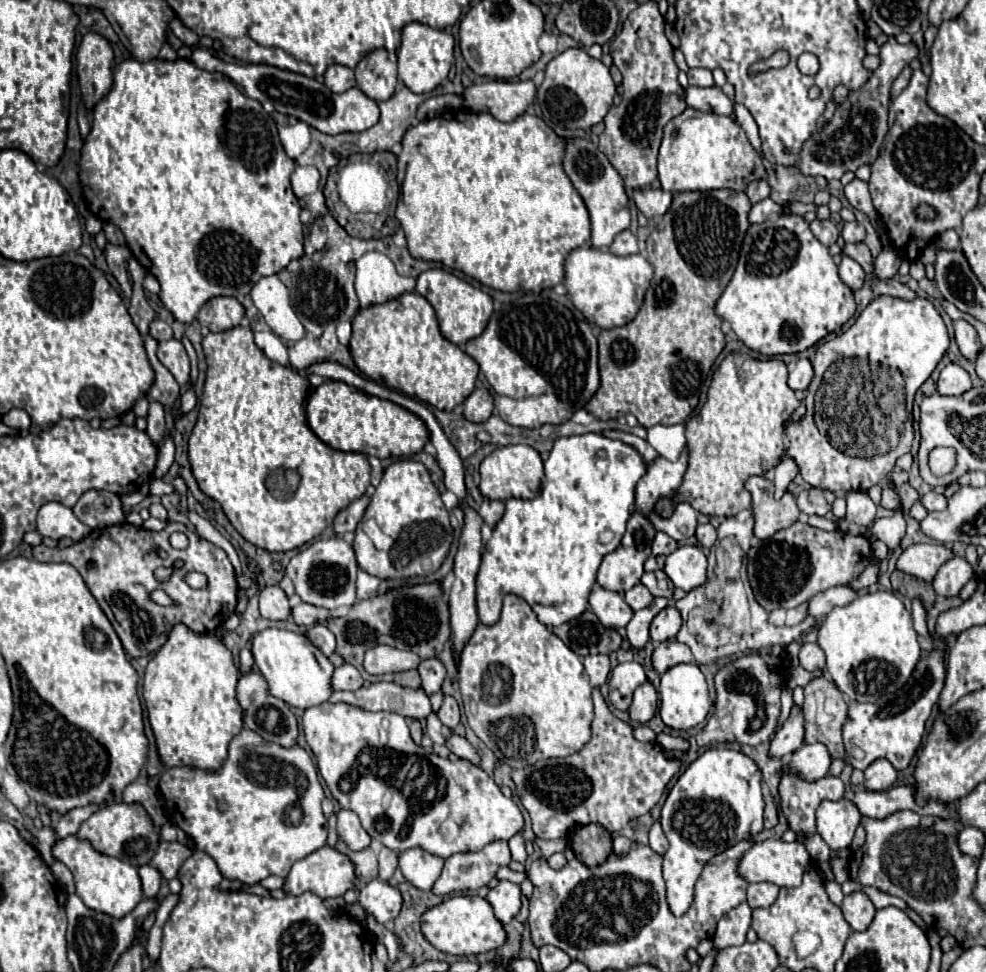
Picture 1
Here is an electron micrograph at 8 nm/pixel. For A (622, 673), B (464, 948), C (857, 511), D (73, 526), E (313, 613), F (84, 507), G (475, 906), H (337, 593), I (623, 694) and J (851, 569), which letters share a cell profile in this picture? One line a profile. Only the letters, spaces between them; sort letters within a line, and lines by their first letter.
A I
B G
C
D
E
F
H
J

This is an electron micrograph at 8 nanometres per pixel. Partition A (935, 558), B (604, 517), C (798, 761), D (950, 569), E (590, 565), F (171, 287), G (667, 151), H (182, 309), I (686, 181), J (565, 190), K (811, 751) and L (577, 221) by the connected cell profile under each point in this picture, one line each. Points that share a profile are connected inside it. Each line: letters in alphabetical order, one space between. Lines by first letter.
A
B E
C K
D
F H
G I
J L

